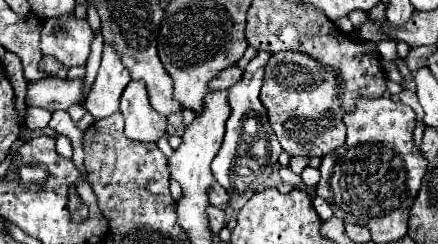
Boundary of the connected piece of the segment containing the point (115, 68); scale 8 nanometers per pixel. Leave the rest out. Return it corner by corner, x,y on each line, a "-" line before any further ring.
104,44
102,64
84,102
84,108
94,118
108,118
110,114
118,112
118,100
130,80
130,72
128,68
124,68
118,52
112,46

